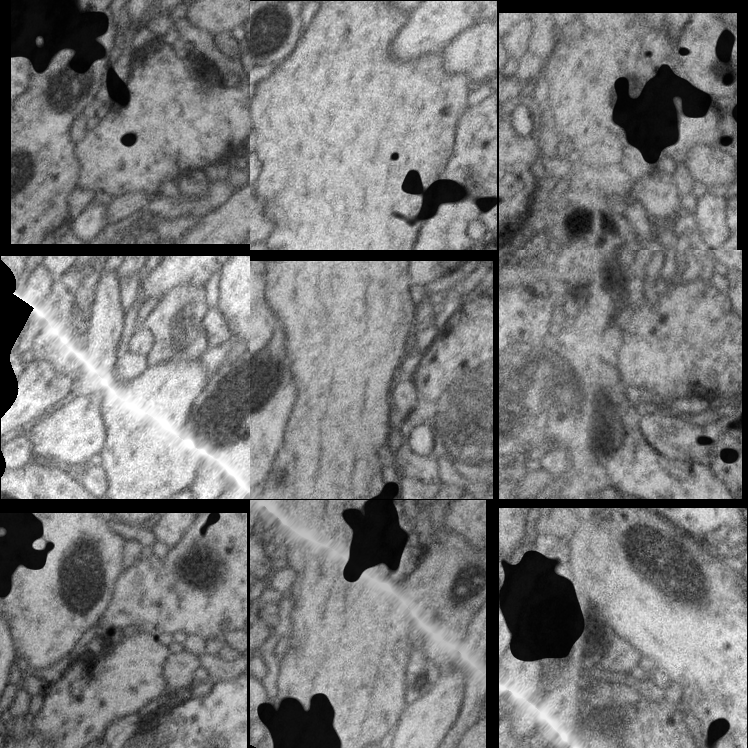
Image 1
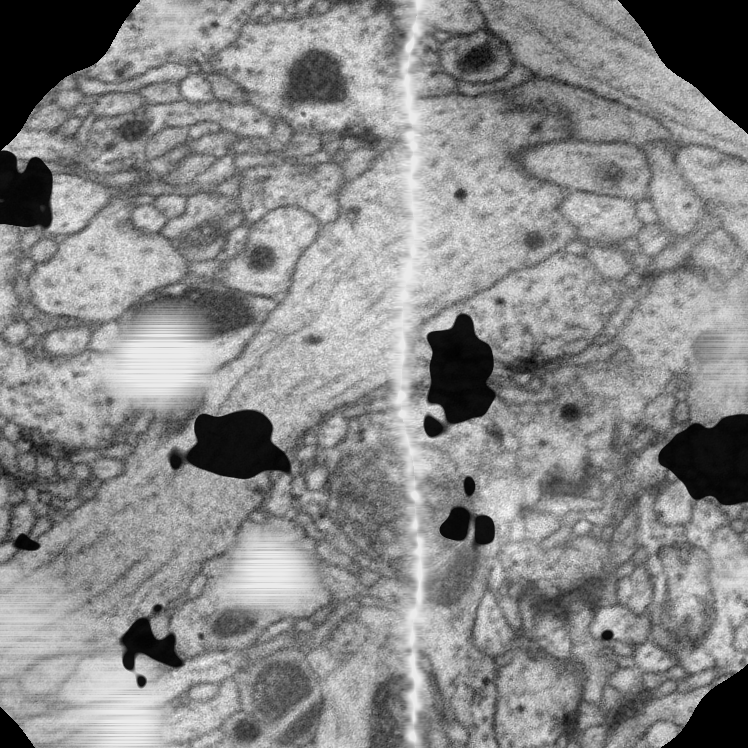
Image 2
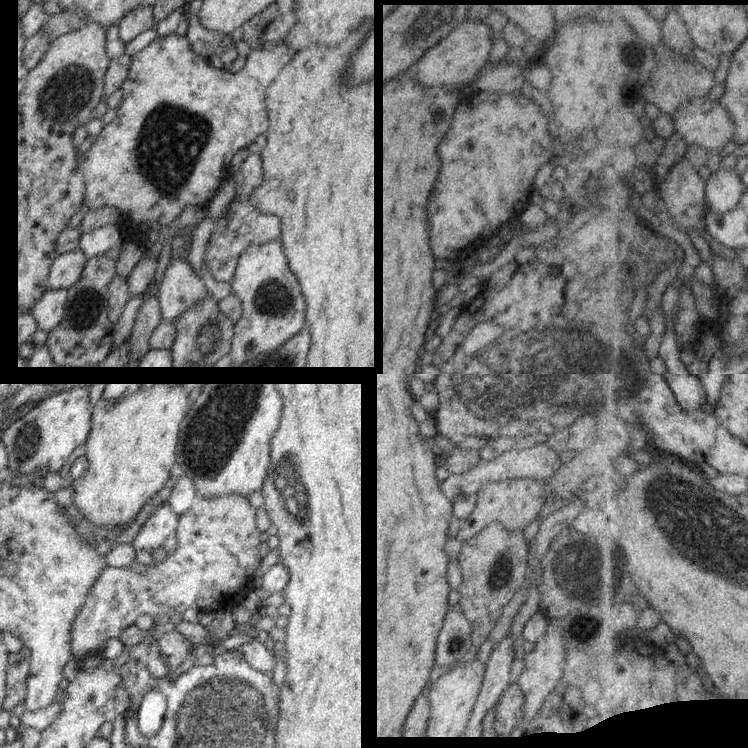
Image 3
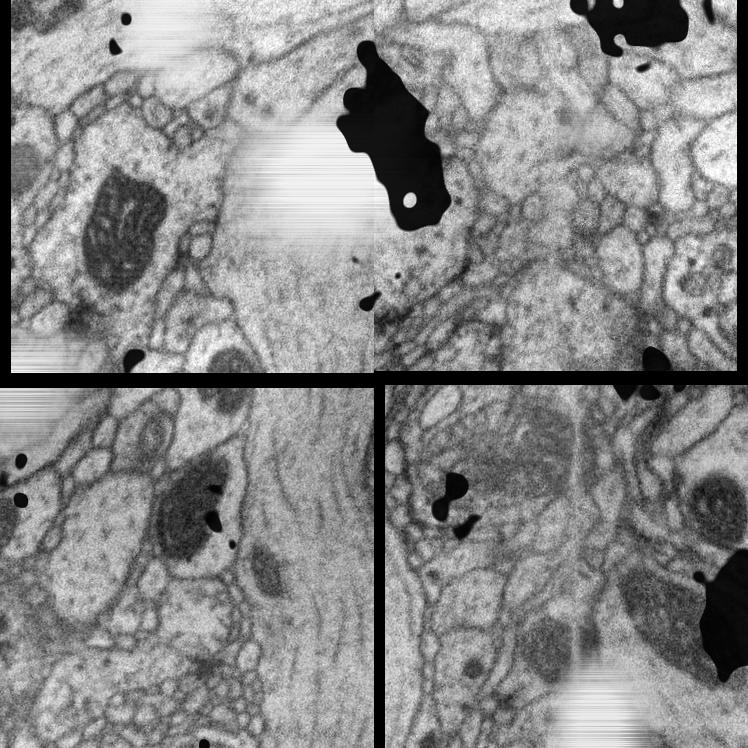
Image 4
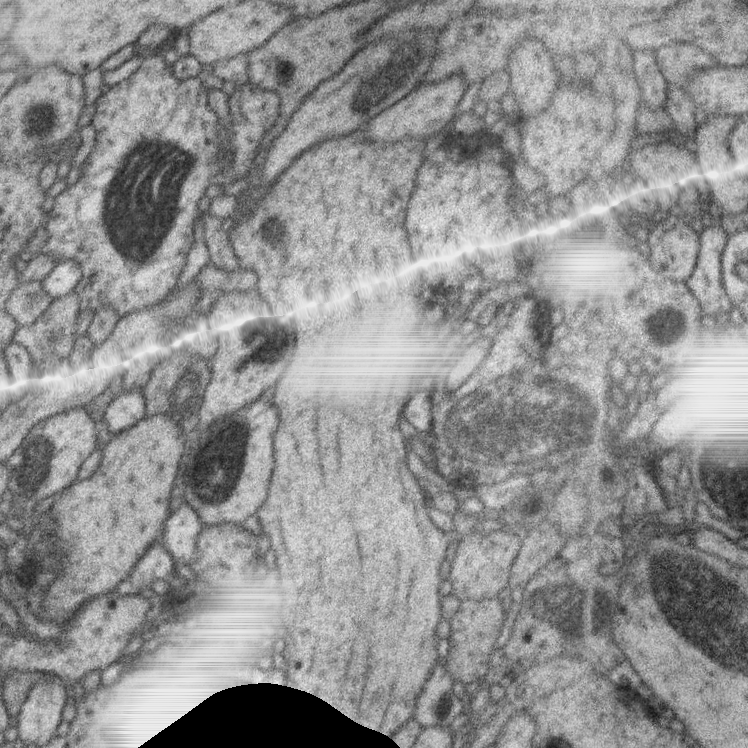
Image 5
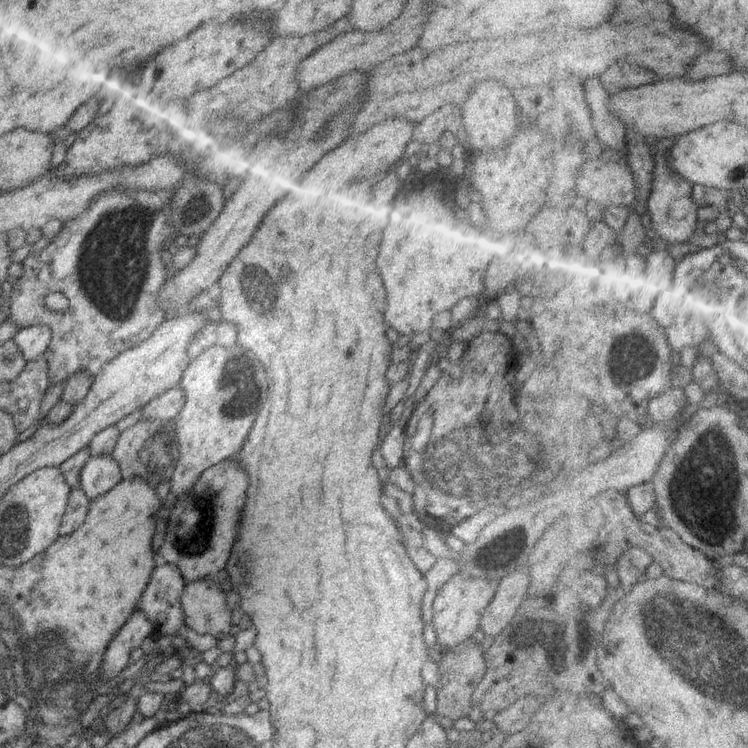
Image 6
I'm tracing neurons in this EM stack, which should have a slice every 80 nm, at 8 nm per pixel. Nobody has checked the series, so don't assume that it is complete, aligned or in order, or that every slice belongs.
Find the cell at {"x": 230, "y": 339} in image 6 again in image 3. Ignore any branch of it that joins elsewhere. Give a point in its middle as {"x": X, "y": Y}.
{"x": 243, "y": 225}

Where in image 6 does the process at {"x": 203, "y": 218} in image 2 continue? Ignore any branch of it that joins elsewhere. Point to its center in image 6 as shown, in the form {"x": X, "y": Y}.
{"x": 150, "y": 452}

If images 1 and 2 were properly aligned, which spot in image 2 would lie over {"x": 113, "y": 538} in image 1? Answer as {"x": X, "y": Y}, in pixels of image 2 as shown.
{"x": 24, "y": 304}

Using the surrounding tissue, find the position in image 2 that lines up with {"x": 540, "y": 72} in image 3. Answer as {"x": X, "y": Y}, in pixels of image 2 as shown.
{"x": 631, "y": 288}

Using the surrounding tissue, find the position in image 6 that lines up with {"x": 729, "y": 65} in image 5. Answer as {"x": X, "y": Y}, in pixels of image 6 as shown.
{"x": 679, "y": 79}

